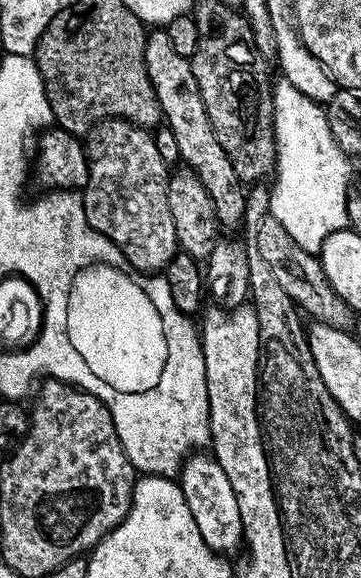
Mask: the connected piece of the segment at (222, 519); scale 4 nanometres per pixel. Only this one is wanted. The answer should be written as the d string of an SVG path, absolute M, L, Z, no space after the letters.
M197 451L184 458L179 484L187 499L187 507L191 507L191 519L195 519L195 527L199 527L199 535L203 535L207 547L211 547L214 553L230 555L236 549L238 552L243 545L239 499L231 487L231 479L223 475L223 467L219 467L219 463L208 452L201 452L205 451Z

